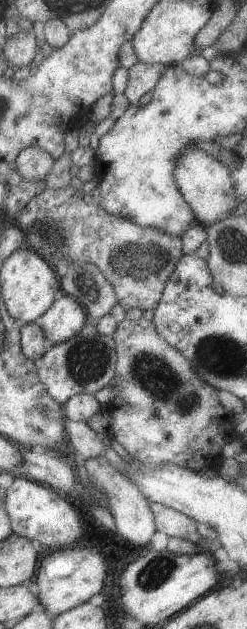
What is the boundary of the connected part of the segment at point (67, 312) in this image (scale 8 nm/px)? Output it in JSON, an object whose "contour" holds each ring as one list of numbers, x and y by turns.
{"contour":[[64,296,54,300,52,306,34,322,40,326,40,330,46,336,48,346,66,342,80,334,80,328,88,322,86,310,82,304,78,304,74,298]]}

